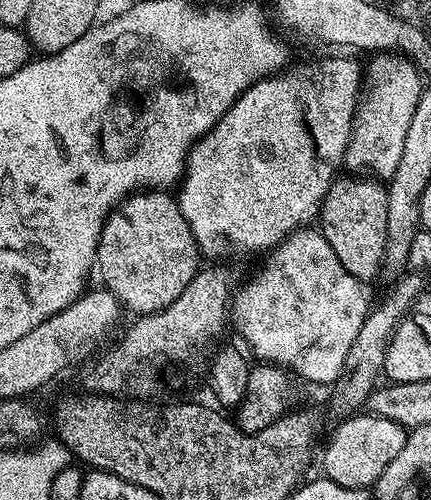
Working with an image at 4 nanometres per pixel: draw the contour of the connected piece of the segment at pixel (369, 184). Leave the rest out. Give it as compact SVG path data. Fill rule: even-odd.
M351 180L355 182L336 181L325 196L321 211L321 232L329 240L329 248L337 252L337 260L356 280L370 284L383 270L383 261L389 258L387 252L387 192L375 180Z

